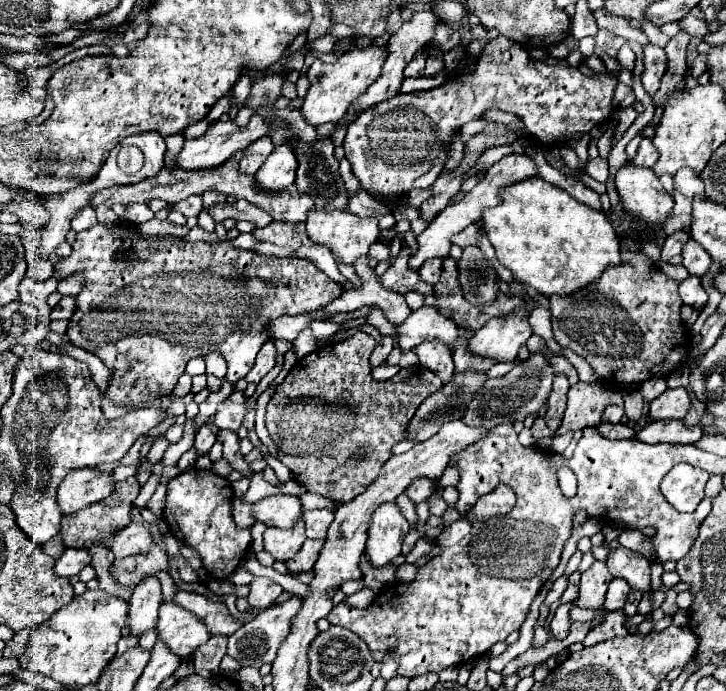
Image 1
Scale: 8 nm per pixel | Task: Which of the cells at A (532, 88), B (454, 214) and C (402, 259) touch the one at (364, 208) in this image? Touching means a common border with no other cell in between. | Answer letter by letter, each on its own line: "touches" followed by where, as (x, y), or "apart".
A: touches (373, 196)
B: apart
C: apart

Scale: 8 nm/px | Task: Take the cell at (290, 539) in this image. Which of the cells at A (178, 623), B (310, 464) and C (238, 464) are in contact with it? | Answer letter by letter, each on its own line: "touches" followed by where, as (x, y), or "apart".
A: apart
B: apart
C: apart

